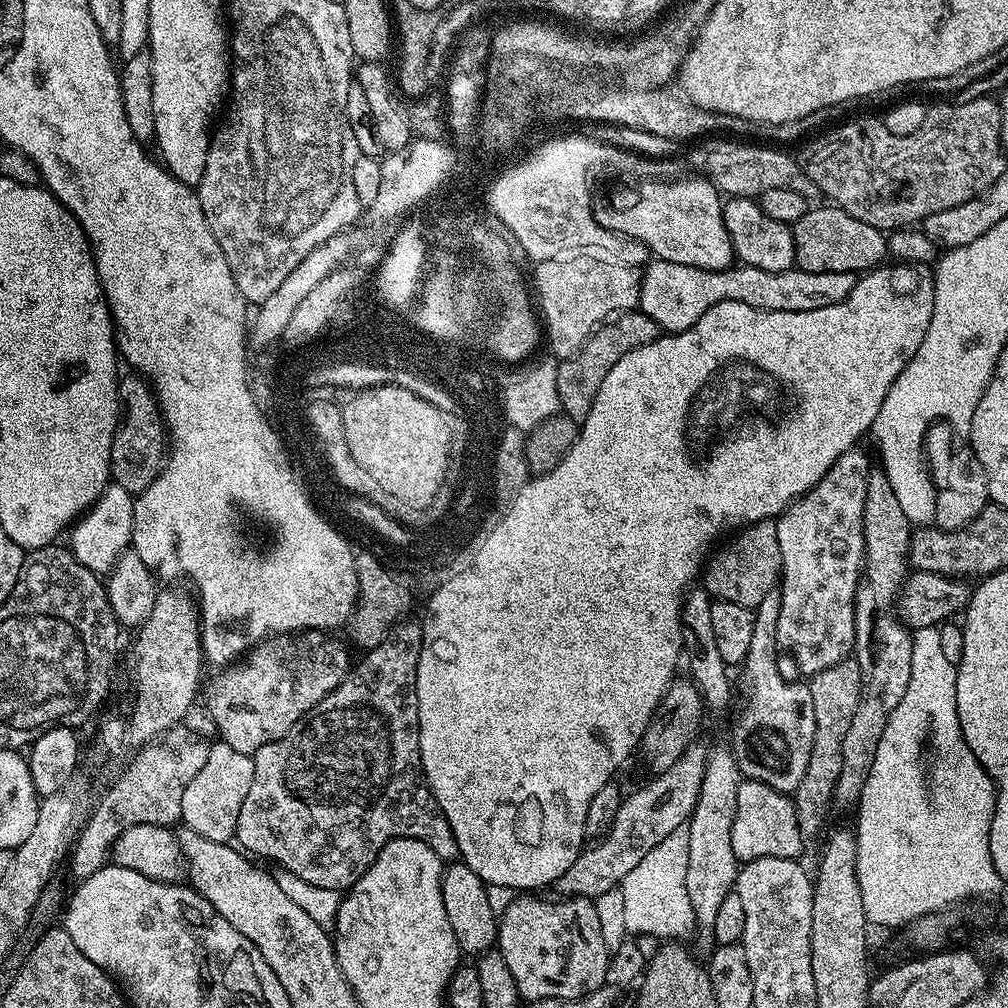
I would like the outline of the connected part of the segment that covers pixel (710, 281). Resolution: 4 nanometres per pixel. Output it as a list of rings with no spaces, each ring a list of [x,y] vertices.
[[[653,259],[643,269],[640,277],[638,308],[665,333],[671,334],[686,330],[694,322],[698,322],[698,318],[702,318],[702,314],[706,314],[710,306],[718,306],[718,302],[723,300],[746,302],[746,306],[771,312],[822,310],[822,306],[842,302],[842,298],[846,298],[850,290],[854,290],[857,279],[857,273],[854,272],[803,272],[795,266],[784,272],[758,270],[747,266],[702,270],[694,266],[682,266],[678,262]]]

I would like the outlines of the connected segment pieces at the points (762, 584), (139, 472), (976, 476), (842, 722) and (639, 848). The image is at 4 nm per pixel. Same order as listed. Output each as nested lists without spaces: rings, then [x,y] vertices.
[[[760,520],[748,525],[736,538],[733,544],[726,545],[713,560],[711,557],[707,561],[702,572],[702,587],[709,597],[716,600],[756,609],[762,598],[777,587],[780,579],[780,551],[775,523],[772,520]]]
[[[140,374],[121,375],[116,385],[118,415],[110,446],[110,480],[122,490],[139,494],[158,478],[166,459],[166,425],[151,384]]]
[[[943,422],[932,424],[924,436],[924,455],[928,470],[932,473],[932,485],[936,488],[934,524],[943,532],[953,532],[974,522],[974,518],[978,518],[978,514],[982,514],[982,510],[990,503],[982,462],[978,462],[971,443],[956,444],[956,440],[957,433]]]
[[[849,658],[815,672],[807,681],[810,698],[814,702],[814,746],[810,746],[810,762],[806,762],[806,774],[798,782],[794,793],[798,830],[805,838],[816,836],[825,831],[828,811],[833,811],[832,795],[838,786],[838,774],[842,774],[842,741],[846,739],[846,729],[854,710],[858,707],[860,693],[860,667],[855,658]]]
[[[689,746],[682,754],[682,758],[678,758],[678,762],[674,762],[674,766],[670,766],[670,770],[655,773],[649,784],[642,785],[637,792],[632,792],[629,796],[627,793],[621,799],[618,814],[614,814],[614,822],[608,833],[599,837],[595,842],[589,843],[581,851],[580,856],[574,858],[574,866],[570,866],[570,870],[566,870],[566,874],[562,874],[562,878],[556,880],[554,888],[555,891],[560,891],[557,893],[561,897],[595,898],[606,894],[606,890],[619,888],[620,883],[626,878],[626,874],[630,874],[630,870],[634,870],[634,866],[638,866],[638,862],[642,862],[642,858],[646,858],[646,854],[650,854],[650,850],[654,850],[654,846],[658,846],[658,842],[666,842],[666,838],[670,838],[670,834],[681,831],[687,825],[688,819],[692,817],[694,806],[698,802],[698,794],[704,777],[704,764],[709,757],[707,751],[703,752],[702,749],[696,747]]]

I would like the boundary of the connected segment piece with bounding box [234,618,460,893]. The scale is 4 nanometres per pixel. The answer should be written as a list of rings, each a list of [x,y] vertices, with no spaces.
[[[412,619],[393,624],[388,637],[376,648],[367,649],[361,655],[364,657],[360,665],[357,668],[355,665],[299,726],[254,753],[254,782],[250,782],[250,794],[246,794],[246,802],[242,802],[234,837],[245,853],[273,860],[273,865],[285,868],[302,878],[302,882],[310,882],[310,886],[322,886],[339,893],[353,888],[382,846],[394,838],[405,836],[426,842],[445,862],[459,857],[454,830],[450,830],[450,822],[446,822],[438,802],[432,797],[420,766],[416,671],[424,630],[419,619]]]

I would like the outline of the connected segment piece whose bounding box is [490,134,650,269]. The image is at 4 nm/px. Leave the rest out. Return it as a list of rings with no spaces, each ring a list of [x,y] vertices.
[[[584,134],[548,140],[541,148],[534,149],[521,164],[506,169],[493,179],[490,186],[493,217],[507,229],[519,251],[521,248],[532,262],[555,260],[569,252],[595,254],[639,269],[649,259],[648,248],[628,236],[619,236],[598,226],[592,213],[594,192],[588,189],[588,175],[592,168],[600,168],[603,164],[608,168],[640,172],[643,163],[645,161],[639,155],[600,144]]]

